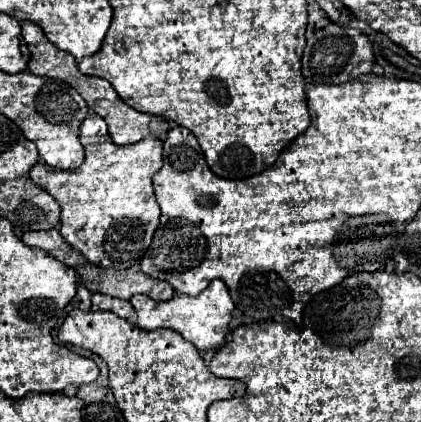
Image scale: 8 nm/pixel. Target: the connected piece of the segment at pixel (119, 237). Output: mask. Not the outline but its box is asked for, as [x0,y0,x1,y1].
[30,115,162,269]

